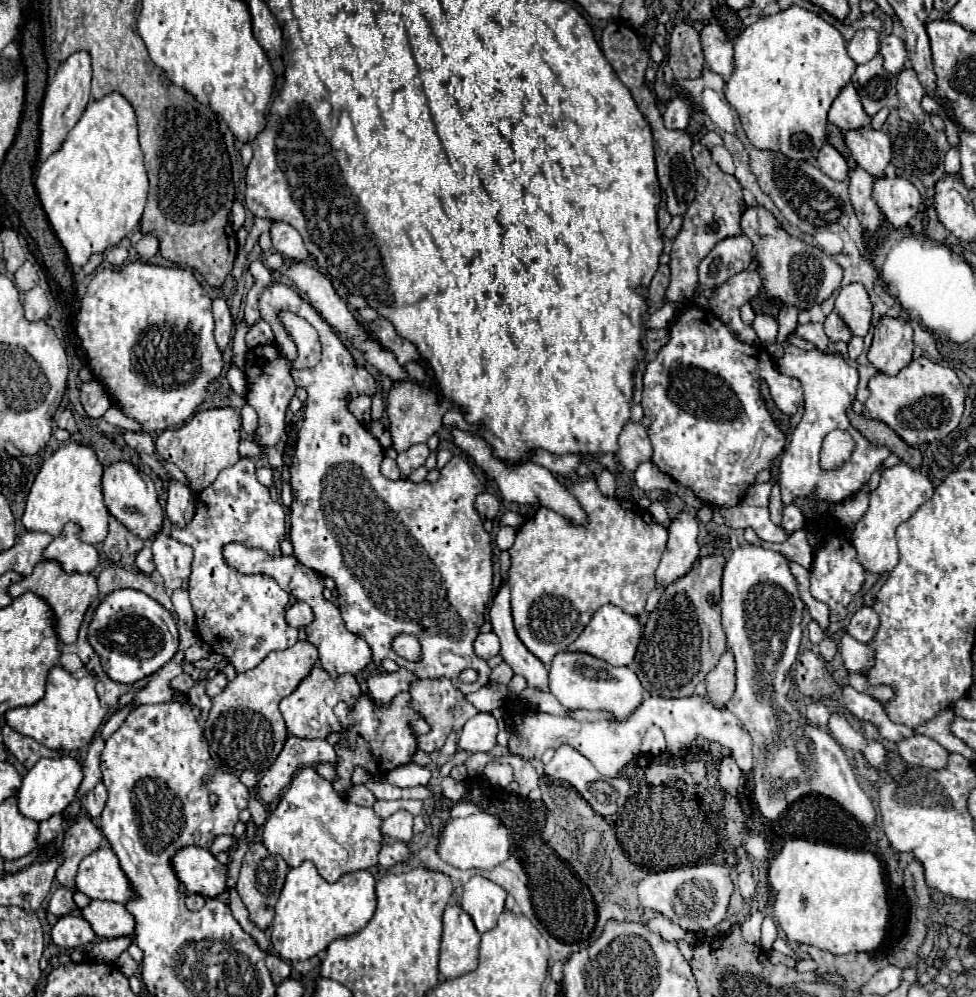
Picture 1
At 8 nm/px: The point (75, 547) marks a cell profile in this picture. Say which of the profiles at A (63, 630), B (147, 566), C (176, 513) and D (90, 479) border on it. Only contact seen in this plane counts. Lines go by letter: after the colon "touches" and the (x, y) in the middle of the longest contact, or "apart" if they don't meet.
A: touches (64, 570)
B: apart
C: apart
D: touches (76, 534)

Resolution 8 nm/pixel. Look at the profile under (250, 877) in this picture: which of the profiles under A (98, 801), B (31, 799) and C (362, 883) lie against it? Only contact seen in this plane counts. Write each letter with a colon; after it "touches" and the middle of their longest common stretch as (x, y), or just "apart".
A: apart
B: apart
C: touches (277, 900)

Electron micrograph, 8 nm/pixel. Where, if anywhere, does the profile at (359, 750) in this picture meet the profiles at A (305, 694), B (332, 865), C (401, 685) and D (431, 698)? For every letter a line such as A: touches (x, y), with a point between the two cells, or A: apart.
A: touches (348, 707)
B: touches (336, 789)
C: touches (385, 705)
D: touches (411, 707)

